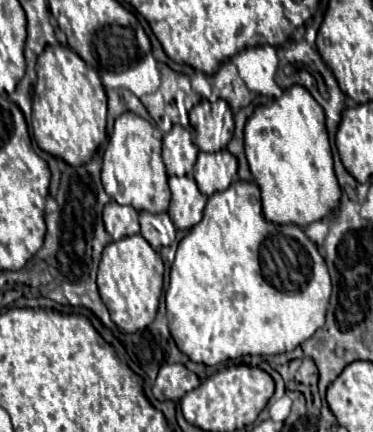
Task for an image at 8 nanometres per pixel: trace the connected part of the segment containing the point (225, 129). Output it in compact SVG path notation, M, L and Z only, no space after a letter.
M222 99L214 103L201 100L189 111L189 121L195 130L195 143L200 151L220 151L233 137L234 115Z

